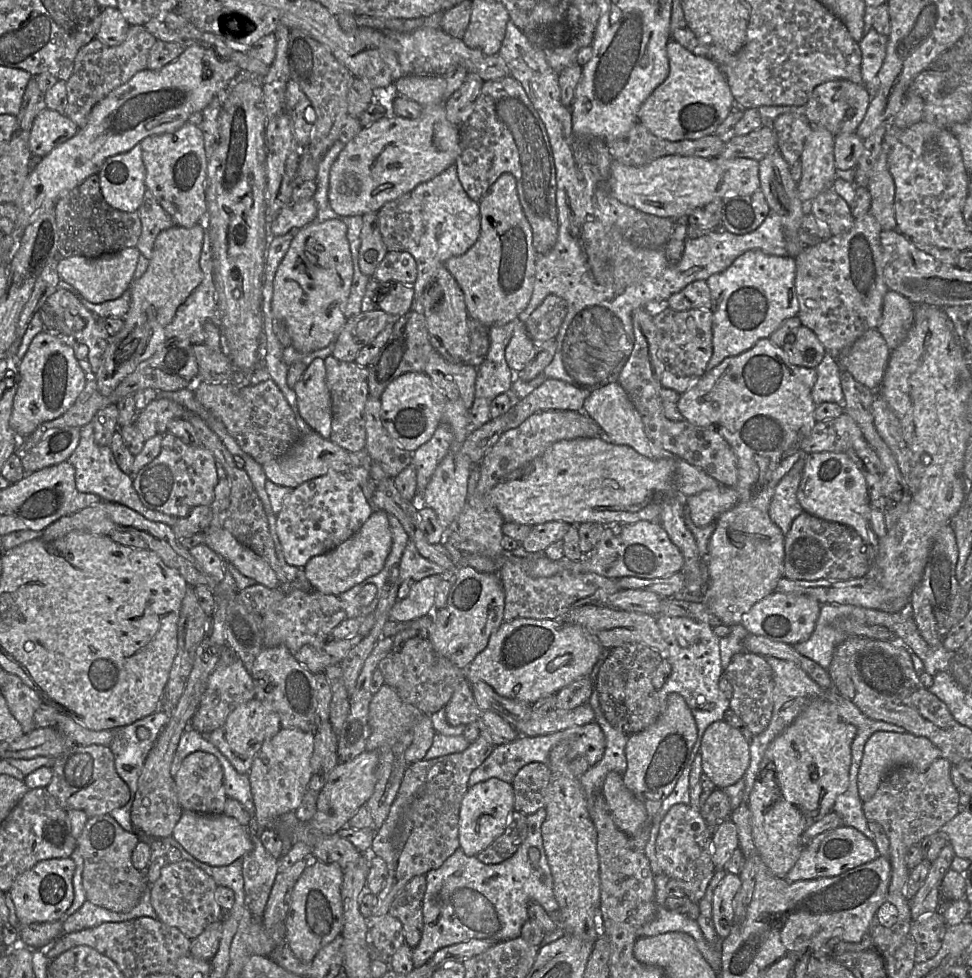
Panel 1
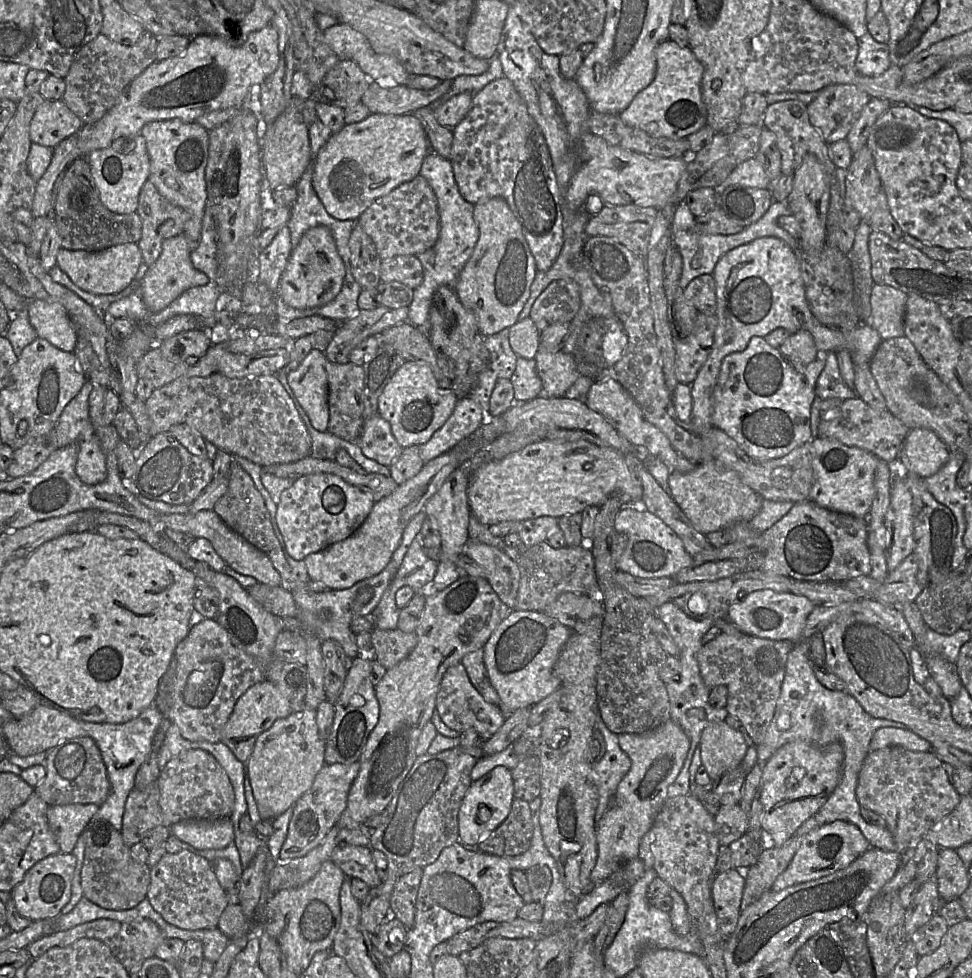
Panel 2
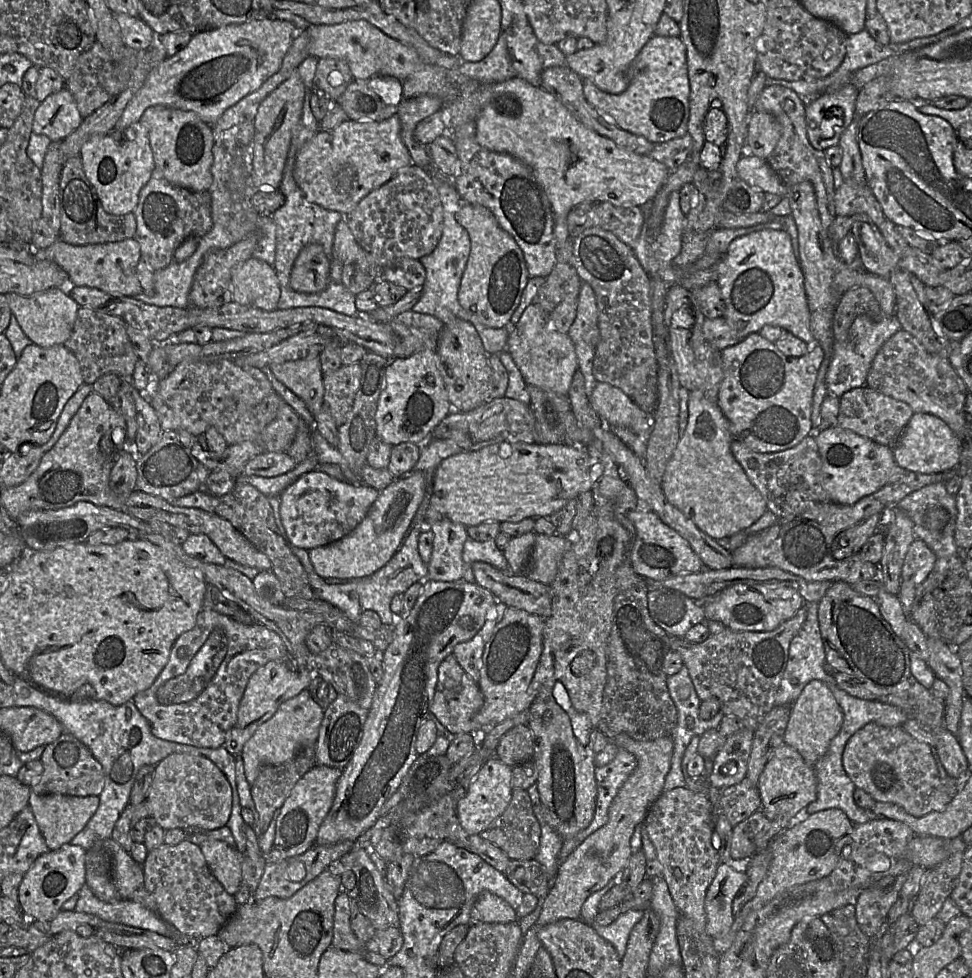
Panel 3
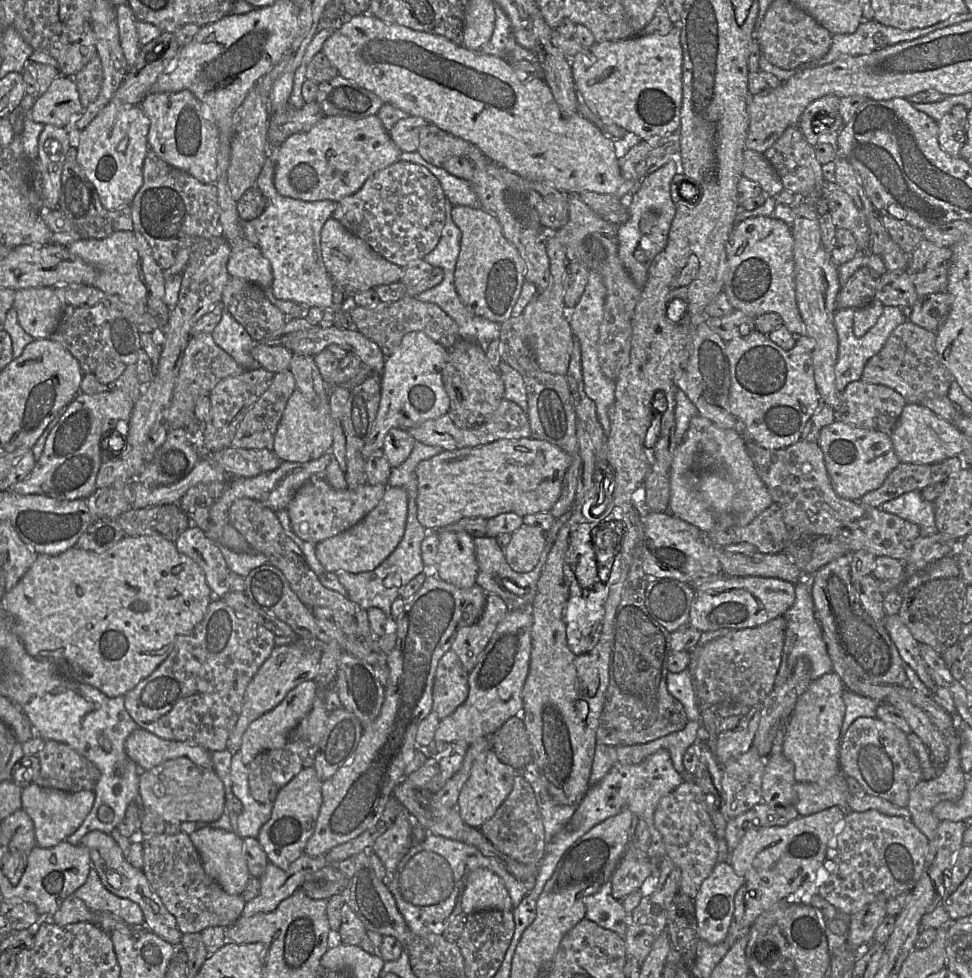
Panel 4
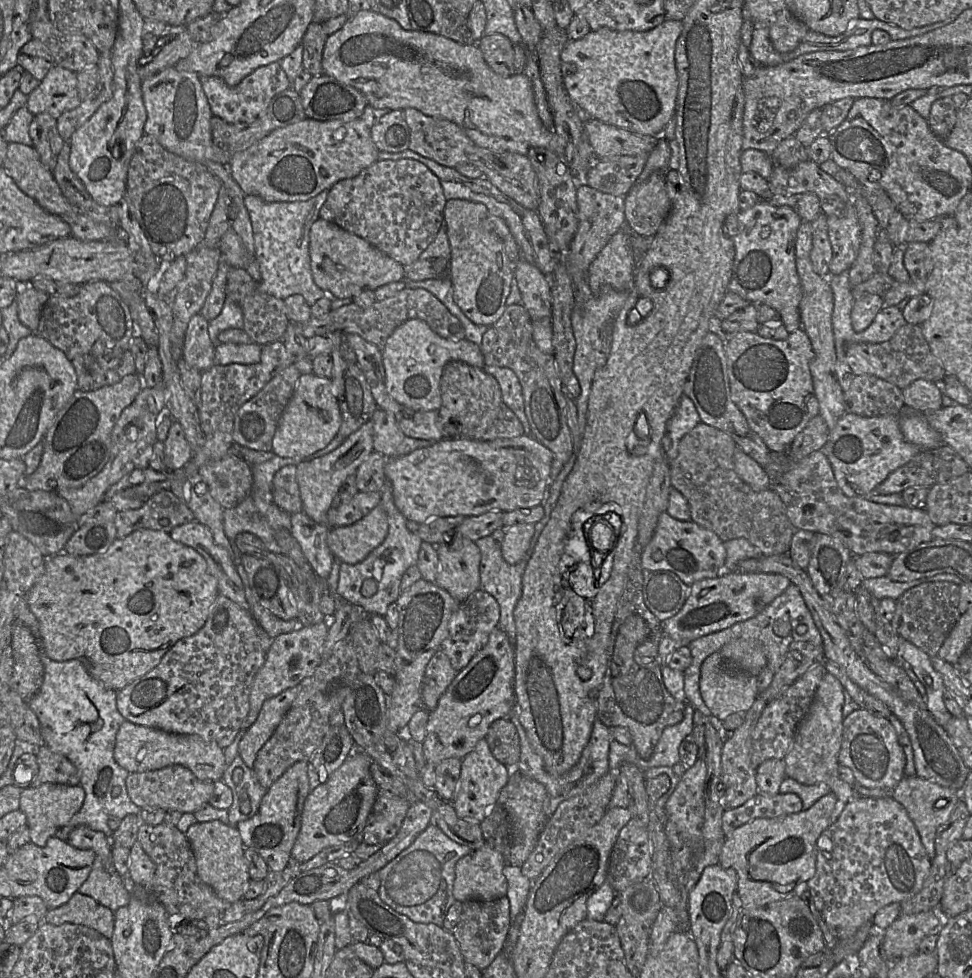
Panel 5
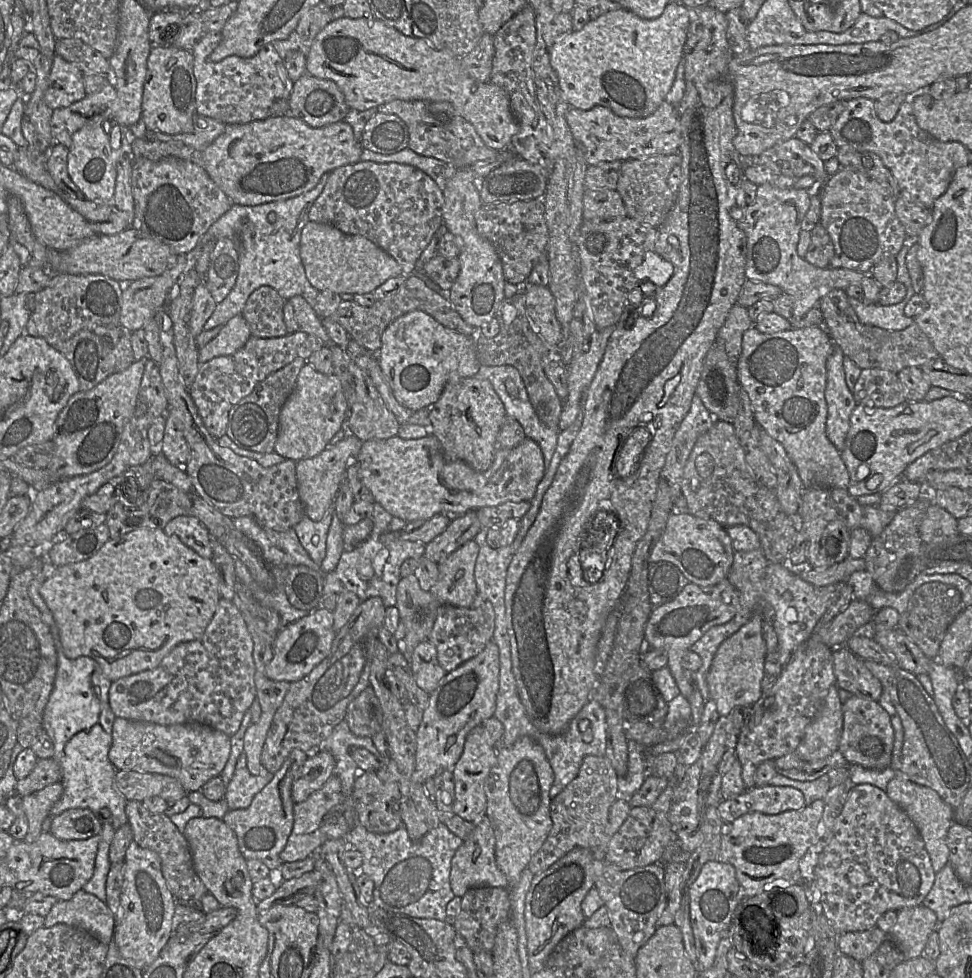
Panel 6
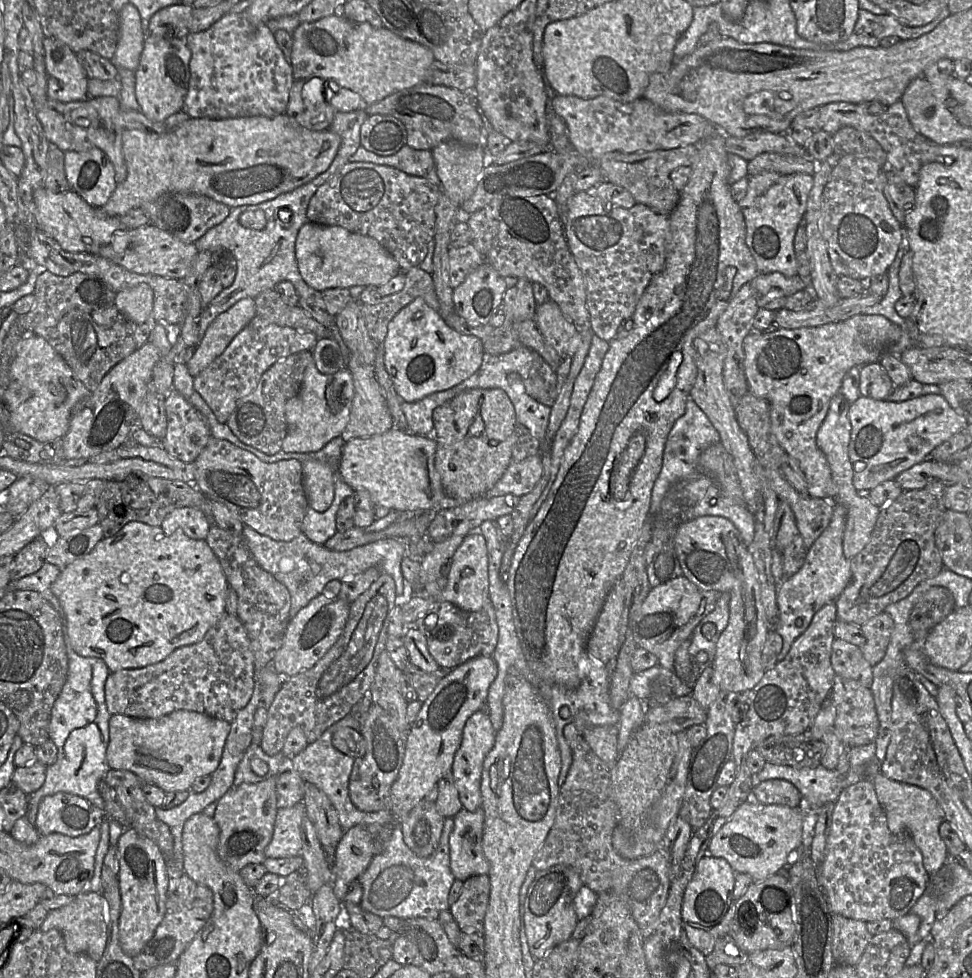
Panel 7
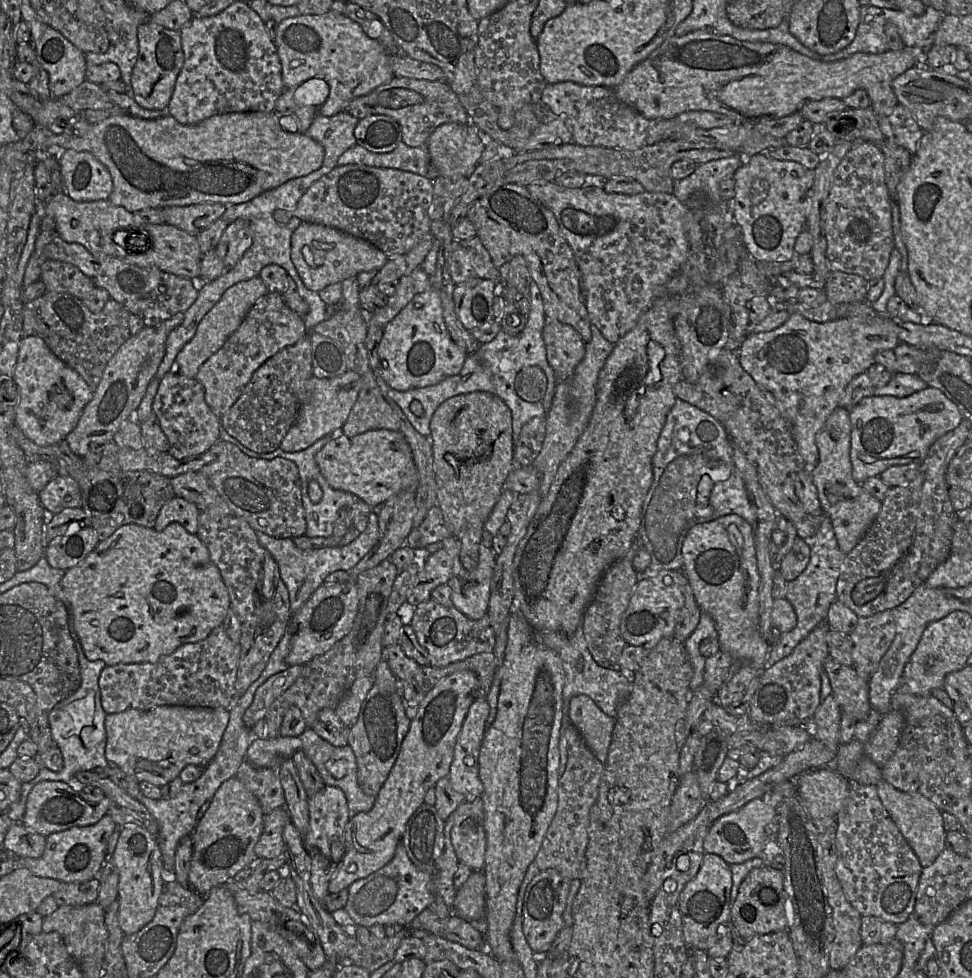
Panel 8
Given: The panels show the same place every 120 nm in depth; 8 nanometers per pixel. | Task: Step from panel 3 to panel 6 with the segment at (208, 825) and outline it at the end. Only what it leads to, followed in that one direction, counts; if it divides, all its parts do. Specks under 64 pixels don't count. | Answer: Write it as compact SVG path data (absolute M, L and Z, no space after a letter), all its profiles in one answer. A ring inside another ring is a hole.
M118 770L116 784L119 792L129 800L143 802L151 796L159 796L172 806L188 795L176 778L159 773L139 773L132 770Z

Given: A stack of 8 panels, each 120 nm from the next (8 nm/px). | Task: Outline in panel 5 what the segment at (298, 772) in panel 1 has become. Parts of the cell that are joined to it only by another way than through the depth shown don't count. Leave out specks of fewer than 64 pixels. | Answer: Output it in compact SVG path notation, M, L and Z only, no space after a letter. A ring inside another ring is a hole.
M300 685L286 689L265 700L254 724L245 732L239 743L239 755L252 768L257 754L271 738L300 692Z

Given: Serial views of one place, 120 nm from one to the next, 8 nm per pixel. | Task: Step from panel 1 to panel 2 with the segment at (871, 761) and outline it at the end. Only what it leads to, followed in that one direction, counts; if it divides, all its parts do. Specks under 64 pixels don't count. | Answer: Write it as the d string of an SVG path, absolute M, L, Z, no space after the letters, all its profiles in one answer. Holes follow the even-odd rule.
M884 727L876 730L869 744L869 752L887 746L901 746L915 752L928 752L932 749L929 741L907 728Z

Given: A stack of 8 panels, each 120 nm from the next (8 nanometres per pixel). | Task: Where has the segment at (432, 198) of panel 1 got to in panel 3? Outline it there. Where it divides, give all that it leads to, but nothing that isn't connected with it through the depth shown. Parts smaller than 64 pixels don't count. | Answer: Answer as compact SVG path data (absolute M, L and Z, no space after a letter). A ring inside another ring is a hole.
M430 169L431 177L439 193L443 207L443 230L438 245L428 255L419 260L425 268L426 277L423 284L422 295L411 310L418 313L430 314L440 319L444 324L452 319L463 319L473 324L477 330L484 350L487 354L500 353L506 350L510 326L504 328L491 328L483 325L477 317L466 311L458 301L458 291L461 277L470 253L471 242L466 229L456 220L456 213L463 202L455 189L452 181L438 173L438 170Z

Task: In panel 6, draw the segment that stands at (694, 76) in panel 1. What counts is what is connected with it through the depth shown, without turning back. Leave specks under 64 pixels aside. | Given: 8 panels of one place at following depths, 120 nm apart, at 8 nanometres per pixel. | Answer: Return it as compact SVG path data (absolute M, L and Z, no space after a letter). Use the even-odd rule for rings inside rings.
M669 2L665 10L655 19L643 19L625 9L609 11L594 20L590 20L581 30L565 34L559 37L553 44L550 52L550 63L557 74L559 86L561 88L563 98L572 107L589 110L594 106L605 106L612 110L616 115L629 118L644 118L653 114L657 108L666 100L676 77L678 65L684 57L684 47L687 40L688 30L692 21L692 10L681 2Z

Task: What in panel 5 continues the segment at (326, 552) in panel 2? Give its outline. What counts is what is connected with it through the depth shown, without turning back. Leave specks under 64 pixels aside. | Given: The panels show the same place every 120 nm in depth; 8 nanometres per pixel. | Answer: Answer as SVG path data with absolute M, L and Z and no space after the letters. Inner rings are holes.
M379 503L356 523L330 529L326 543L336 559L357 564L385 540L388 529L387 514Z

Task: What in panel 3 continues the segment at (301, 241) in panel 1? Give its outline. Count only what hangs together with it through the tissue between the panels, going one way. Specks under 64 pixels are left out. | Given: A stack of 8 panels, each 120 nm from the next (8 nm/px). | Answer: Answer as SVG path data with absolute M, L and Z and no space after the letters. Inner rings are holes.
M317 243L306 245L294 261L289 283L301 293L323 291L330 280L330 261L323 247Z

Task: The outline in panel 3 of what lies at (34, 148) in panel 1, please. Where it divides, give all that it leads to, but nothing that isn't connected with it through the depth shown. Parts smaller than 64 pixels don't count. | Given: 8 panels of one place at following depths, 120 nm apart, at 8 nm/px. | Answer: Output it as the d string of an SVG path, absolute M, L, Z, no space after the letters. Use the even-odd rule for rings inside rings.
M67 87L48 95L34 113L32 132L45 135L51 141L61 141L77 129L83 117Z

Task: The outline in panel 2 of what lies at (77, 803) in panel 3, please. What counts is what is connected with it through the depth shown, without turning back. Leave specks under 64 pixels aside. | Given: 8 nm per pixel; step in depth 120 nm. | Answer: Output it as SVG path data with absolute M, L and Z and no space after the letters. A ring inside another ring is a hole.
M96 804L52 805L47 809L49 827L60 853L72 853L82 832L98 812Z

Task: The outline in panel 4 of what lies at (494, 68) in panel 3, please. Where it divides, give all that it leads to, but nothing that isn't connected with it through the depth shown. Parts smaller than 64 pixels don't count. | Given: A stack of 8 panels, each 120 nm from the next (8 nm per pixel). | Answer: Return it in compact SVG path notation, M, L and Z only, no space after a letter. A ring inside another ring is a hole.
M494 2L495 27L490 40L478 51L482 54L494 55L506 60L514 58L536 62L535 53L519 45L514 37L511 23L503 9Z

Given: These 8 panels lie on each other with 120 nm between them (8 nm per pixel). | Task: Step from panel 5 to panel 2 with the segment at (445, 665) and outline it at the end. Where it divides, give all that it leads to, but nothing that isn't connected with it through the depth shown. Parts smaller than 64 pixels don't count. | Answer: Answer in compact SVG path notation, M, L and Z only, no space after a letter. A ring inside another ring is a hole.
M462 663L453 665L445 671L436 695L435 710L450 729L460 733L467 729L474 729L481 740L490 738L506 719L499 706L486 702L472 685Z

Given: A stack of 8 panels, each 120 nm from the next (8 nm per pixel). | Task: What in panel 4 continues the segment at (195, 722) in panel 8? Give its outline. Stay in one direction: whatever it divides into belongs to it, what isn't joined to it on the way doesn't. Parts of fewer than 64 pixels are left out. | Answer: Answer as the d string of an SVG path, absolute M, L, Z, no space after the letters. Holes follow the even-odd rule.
M137 728L126 739L125 751L141 771L178 757L190 759L197 765L213 769L211 752L206 748L186 742L167 740Z

